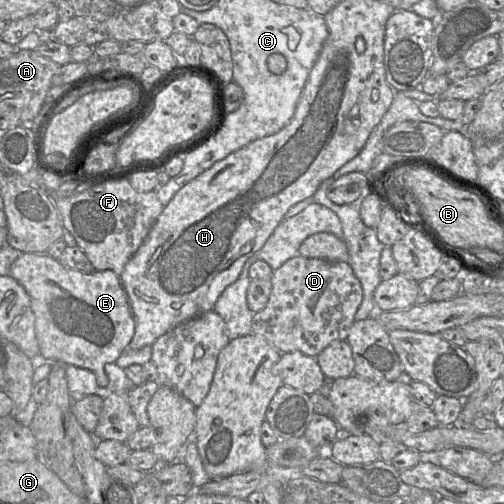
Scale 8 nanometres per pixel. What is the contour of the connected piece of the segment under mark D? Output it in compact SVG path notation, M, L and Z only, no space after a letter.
M296 255L273 271L271 281L272 291L266 307L253 316L253 334L263 336L281 353L300 351L316 360L333 341L347 339L363 299L361 283L348 262L329 262Z

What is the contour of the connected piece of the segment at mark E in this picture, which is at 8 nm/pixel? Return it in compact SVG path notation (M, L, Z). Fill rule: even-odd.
M23 253L10 268L9 275L26 290L31 300L35 316L35 331L39 344L41 361L72 364L92 370L99 386L108 384L104 372L106 363L115 363L128 348L135 332L135 320L131 311L127 293L120 276L112 270L84 273L63 266L58 260L46 253Z

